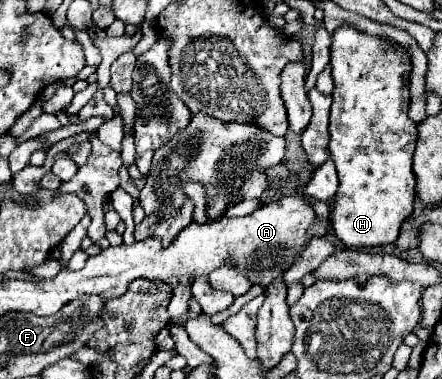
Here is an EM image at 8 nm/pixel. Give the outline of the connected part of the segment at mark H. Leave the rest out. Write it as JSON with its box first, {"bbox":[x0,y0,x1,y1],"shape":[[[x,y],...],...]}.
{"bbox":[329,26,417,248],"shape":[[[339,26],[331,36],[331,68],[335,90],[329,124],[329,150],[339,174],[339,188],[331,210],[331,226],[335,236],[347,248],[375,248],[393,244],[399,236],[401,224],[413,212],[415,198],[411,160],[417,142],[417,124],[409,118],[409,76],[413,72],[411,54],[393,40],[389,40],[389,48],[385,48],[387,38],[359,32],[355,26]]]}

